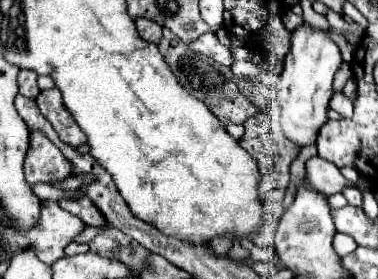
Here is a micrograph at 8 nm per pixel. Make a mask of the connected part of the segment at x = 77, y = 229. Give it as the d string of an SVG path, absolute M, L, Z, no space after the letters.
M44 201L40 225L28 233L28 241L36 245L36 253L40 253L42 261L54 263L64 255L64 247L84 229L84 221L80 221L76 215L60 209L54 201Z

